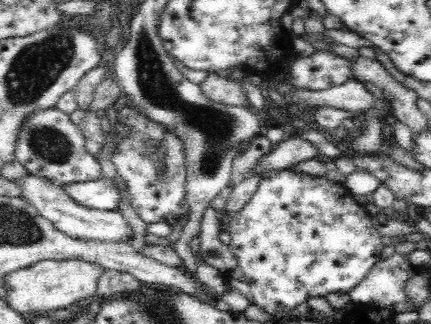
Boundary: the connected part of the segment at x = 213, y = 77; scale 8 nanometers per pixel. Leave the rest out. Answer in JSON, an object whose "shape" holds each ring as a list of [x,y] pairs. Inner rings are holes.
{"shape":[[[210,72],[200,83],[203,95],[214,102],[221,102],[228,106],[249,108],[249,101],[241,84]]]}

